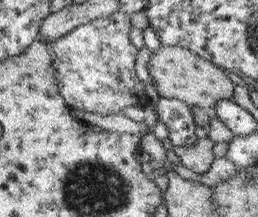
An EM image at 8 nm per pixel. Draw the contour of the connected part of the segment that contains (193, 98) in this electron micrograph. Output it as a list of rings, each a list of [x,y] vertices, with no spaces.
[[[159,45],[146,62],[157,94],[164,98],[174,98],[198,108],[213,108],[218,100],[231,100],[234,78],[227,72],[208,62],[186,48]]]

